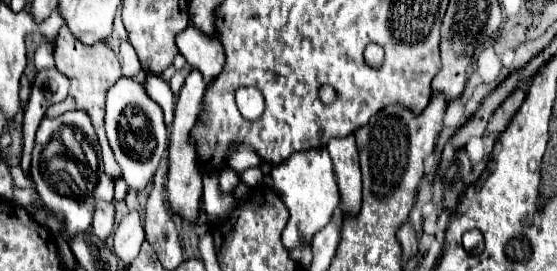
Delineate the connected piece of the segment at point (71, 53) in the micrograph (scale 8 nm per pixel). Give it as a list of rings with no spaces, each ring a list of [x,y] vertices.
[[[61,26],[59,30],[59,36],[55,38],[55,44],[53,44],[53,54],[55,54],[55,66],[59,72],[63,72],[69,80],[71,80],[71,90],[69,90],[69,96],[59,102],[59,104],[53,104],[49,106],[47,110],[47,116],[55,118],[63,112],[69,112],[69,110],[85,110],[89,112],[91,116],[91,122],[95,126],[95,132],[99,136],[99,146],[101,146],[101,160],[103,160],[103,170],[107,172],[107,176],[111,176],[113,180],[121,178],[121,170],[119,170],[119,164],[115,162],[113,158],[113,150],[107,142],[107,136],[105,136],[105,128],[103,128],[103,118],[105,118],[105,94],[107,90],[121,78],[121,66],[119,66],[119,60],[115,56],[115,52],[107,46],[107,44],[93,44],[93,46],[87,46],[83,42],[79,42],[71,30],[67,26]]]

